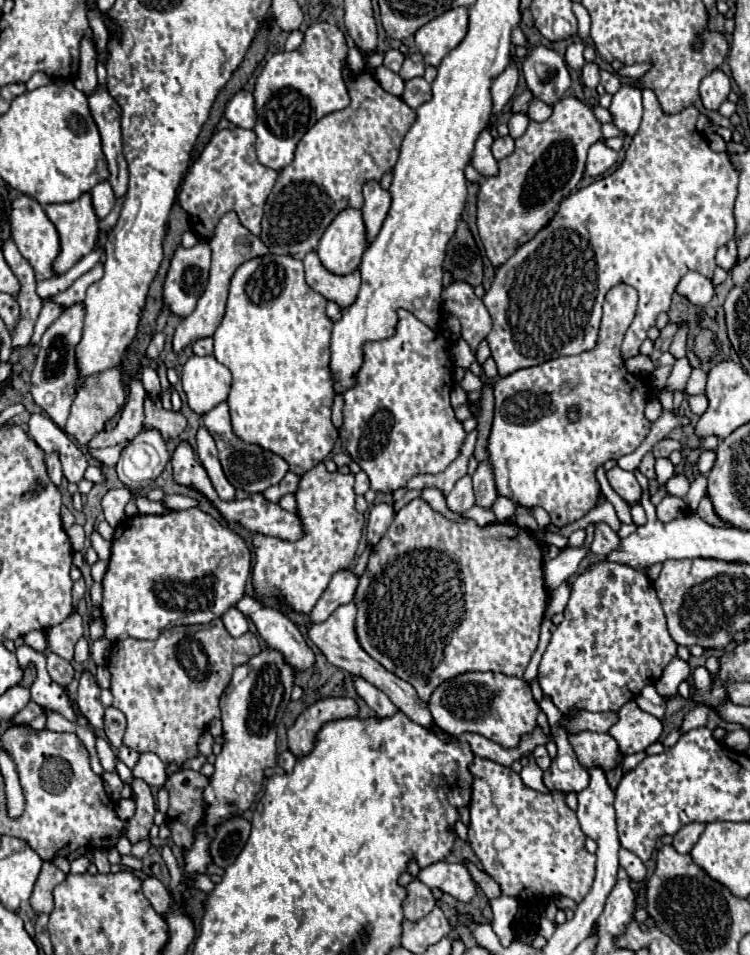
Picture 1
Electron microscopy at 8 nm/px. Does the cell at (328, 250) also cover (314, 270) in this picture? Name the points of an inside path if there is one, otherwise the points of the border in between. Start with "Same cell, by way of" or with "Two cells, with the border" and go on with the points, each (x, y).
Two cells, with the border (316, 251), (323, 266), (329, 272), (333, 272), (333, 274), (347, 275), (358, 269)

